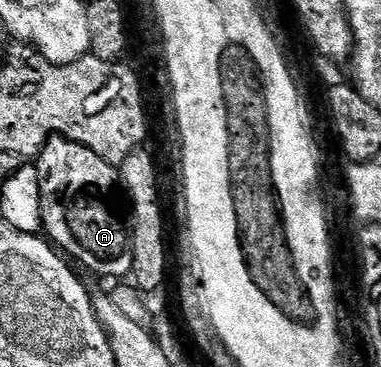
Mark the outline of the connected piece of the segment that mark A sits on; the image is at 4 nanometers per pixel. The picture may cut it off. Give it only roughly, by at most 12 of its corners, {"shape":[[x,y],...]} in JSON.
{"shape":[[62,135],[34,166],[47,238],[108,279],[132,270],[119,170]]}

